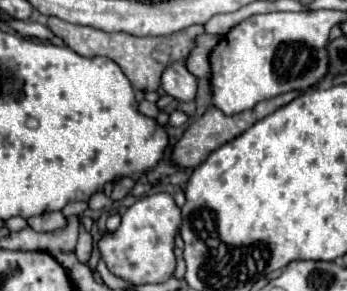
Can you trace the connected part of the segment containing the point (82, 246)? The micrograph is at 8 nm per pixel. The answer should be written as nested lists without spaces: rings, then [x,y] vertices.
[[[81,228],[79,230],[79,242],[77,242],[77,248],[75,248],[75,254],[77,254],[79,262],[87,264],[89,258],[91,258],[91,252],[93,252],[93,238],[85,228]]]

